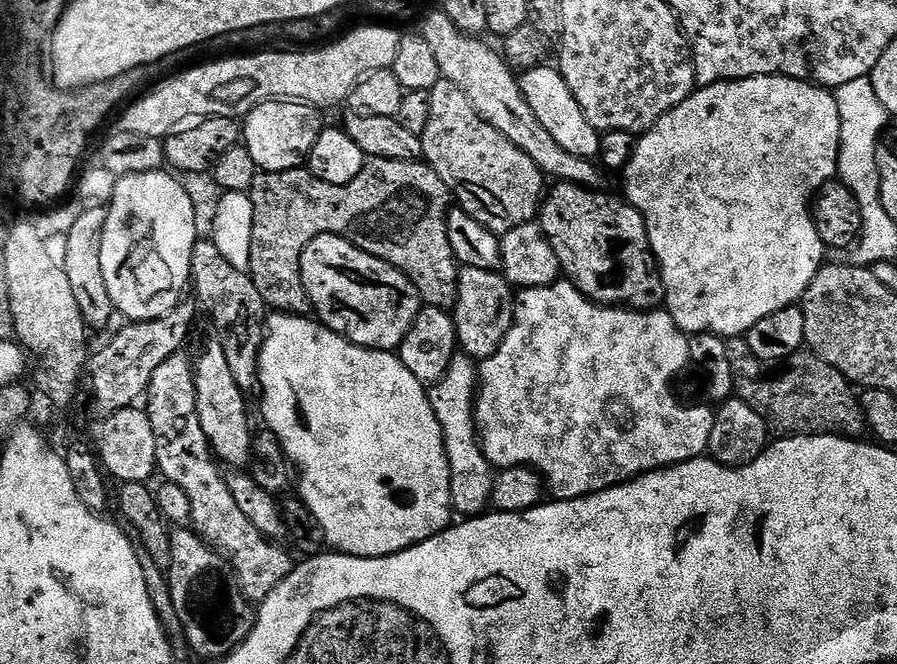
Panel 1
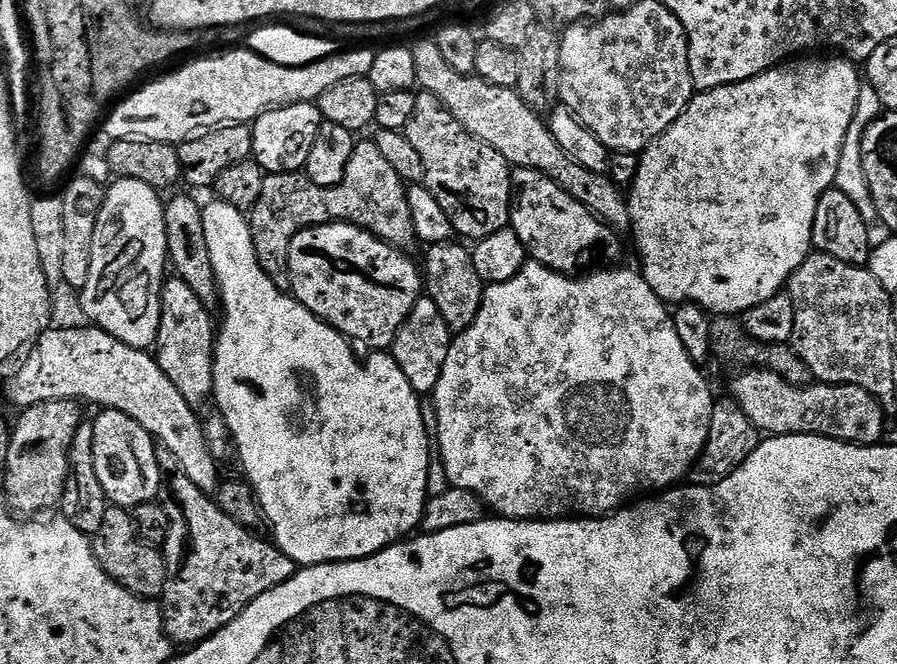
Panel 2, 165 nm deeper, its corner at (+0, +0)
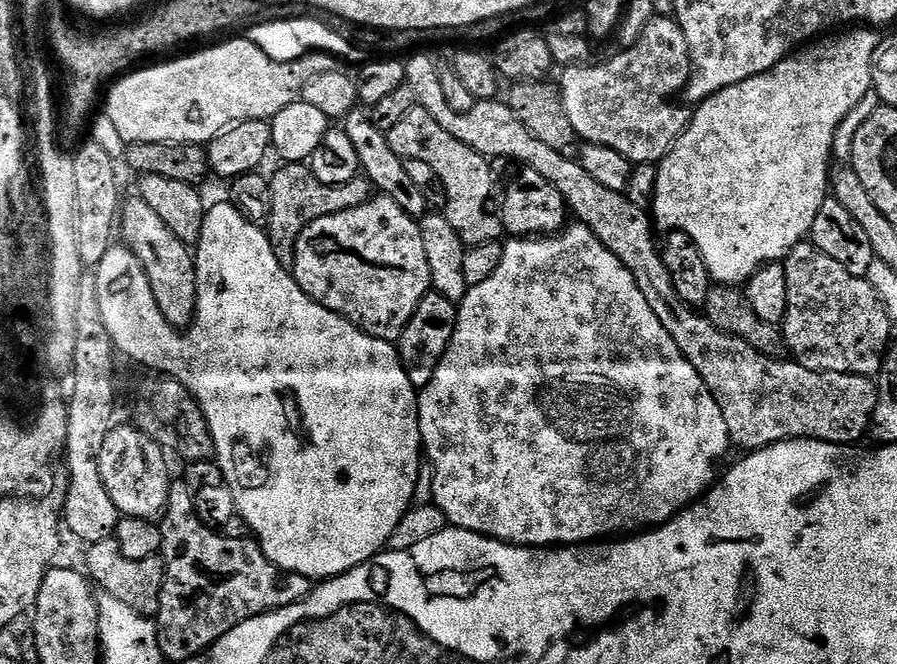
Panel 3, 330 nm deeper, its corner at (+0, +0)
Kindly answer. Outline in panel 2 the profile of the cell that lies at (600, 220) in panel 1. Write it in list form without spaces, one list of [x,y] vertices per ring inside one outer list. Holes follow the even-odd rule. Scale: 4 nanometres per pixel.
[[[516,168],[514,180],[519,188],[514,196],[510,227],[522,238],[522,246],[535,263],[544,264],[555,272],[576,274],[587,269],[584,267],[591,260],[619,261],[616,260],[620,256],[620,240],[616,237],[619,235],[582,206],[582,202],[562,190],[551,176],[533,168]]]

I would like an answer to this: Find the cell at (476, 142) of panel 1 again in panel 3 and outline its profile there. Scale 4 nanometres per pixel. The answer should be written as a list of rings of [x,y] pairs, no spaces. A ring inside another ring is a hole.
[[[417,107],[394,126],[387,134],[388,144],[394,154],[403,161],[417,160],[426,162],[430,170],[434,170],[436,179],[444,190],[444,206],[442,215],[457,232],[458,238],[465,246],[474,244],[495,244],[501,239],[502,225],[499,215],[488,213],[488,199],[492,196],[492,168],[489,157],[478,154],[466,146],[466,142],[458,142],[454,134],[446,134],[438,122],[434,122],[434,114],[425,108]]]

